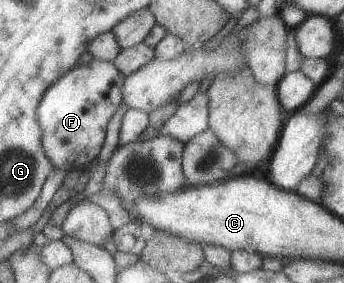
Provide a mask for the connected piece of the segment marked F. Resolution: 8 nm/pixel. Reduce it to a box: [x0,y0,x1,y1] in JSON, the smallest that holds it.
[38,59,125,173]

